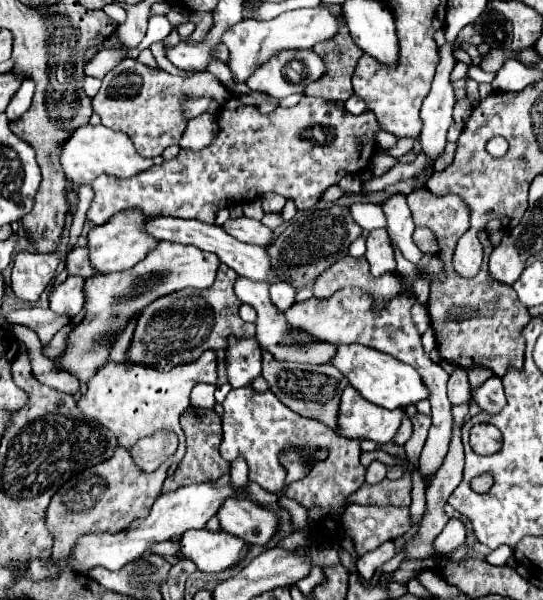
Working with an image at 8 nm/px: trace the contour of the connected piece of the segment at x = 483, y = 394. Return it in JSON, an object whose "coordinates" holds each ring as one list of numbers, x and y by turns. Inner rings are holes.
{"coordinates":[[491,377,487,383,483,383,483,387,475,389,473,399,483,411,491,415,497,414,507,404,501,379]]}

